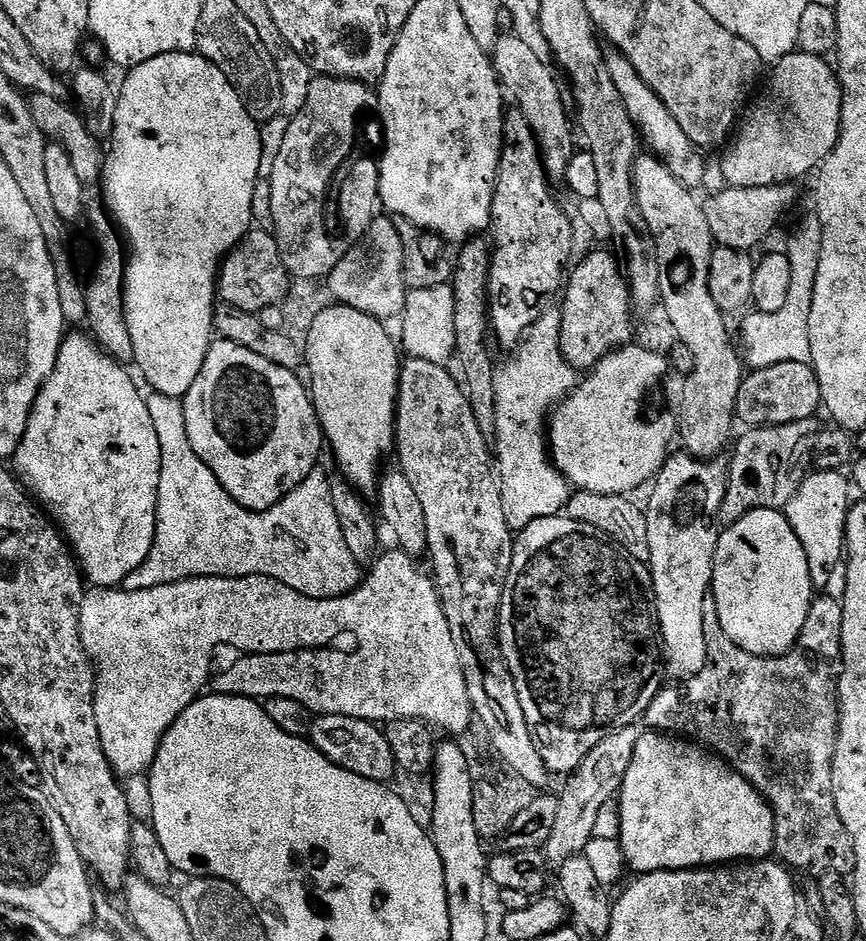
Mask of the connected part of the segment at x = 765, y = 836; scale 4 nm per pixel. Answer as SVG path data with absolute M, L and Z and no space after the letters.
M644 730L644 733L640 737L635 737L634 743L632 745L632 757L630 758L630 766L626 770L624 775L624 780L620 784L620 791L618 793L618 803L620 806L620 839L619 844L621 850L624 852L624 863L629 869L633 868L633 873L643 874L646 872L683 872L685 870L691 870L694 868L706 868L709 866L724 866L729 862L751 862L753 860L763 860L765 858L771 857L773 855L774 849L776 847L776 823L774 822L774 814L772 813L772 808L769 806L768 801L760 795L760 792L755 788L751 782L748 781L746 777L743 776L741 772L736 771L731 764L726 760L721 760L715 752L687 739L681 738L676 734L665 734L663 732L658 732L655 730Z

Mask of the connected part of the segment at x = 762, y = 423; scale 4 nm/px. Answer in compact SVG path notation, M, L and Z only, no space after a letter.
M782 362L745 375L738 390L735 419L753 428L766 428L770 424L799 424L808 422L821 408L819 382L811 363Z

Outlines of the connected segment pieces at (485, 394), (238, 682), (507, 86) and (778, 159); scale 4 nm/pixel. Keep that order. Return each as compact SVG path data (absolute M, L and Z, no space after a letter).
M484 238L463 241L459 248L456 269L453 270L450 278L456 345L446 367L454 378L458 390L462 390L466 402L470 402L474 410L474 418L478 422L478 430L482 430L485 438L492 438L496 435L496 395L494 394L496 371L494 363L492 364L492 356L488 353L490 336L488 279L492 249L489 241Z
M395 550L377 555L371 565L372 573L365 575L359 585L346 596L335 596L332 600L312 600L308 596L290 590L277 580L265 576L195 576L189 580L179 580L173 584L154 586L150 590L124 591L123 587L97 588L83 593L78 604L80 617L80 643L83 644L87 659L94 669L94 718L98 728L98 738L108 765L117 777L136 776L147 773L156 757L156 748L164 737L164 732L180 715L202 696L219 694L222 696L250 696L253 698L290 698L298 702L309 713L322 716L343 716L345 720L367 720L369 722L391 722L393 720L423 720L433 729L441 728L452 738L460 738L471 724L474 724L472 703L466 690L464 671L460 666L460 653L448 626L444 607L440 605L440 595L436 592L433 577L424 572L408 557L404 550Z
M501 35L490 52L490 64L494 75L506 97L507 103L517 108L519 119L528 125L539 155L542 157L543 171L553 181L563 181L568 168L570 152L562 145L568 140L568 124L570 128L570 112L564 109L564 100L560 97L560 88L551 72L540 61L535 50L530 48L519 35Z
M799 50L775 61L768 108L760 108L739 121L736 145L720 164L725 185L753 188L787 184L799 181L799 176L811 168L811 172L819 169L840 136L842 93L839 79L828 73L828 62L823 56Z

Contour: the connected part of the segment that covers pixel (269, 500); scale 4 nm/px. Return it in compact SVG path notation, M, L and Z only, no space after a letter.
M217 339L209 347L190 390L182 397L186 434L194 454L212 471L226 494L250 512L264 512L275 506L312 473L317 463L316 439L319 441L322 436L320 424L305 381L296 376L295 371L271 364L234 342Z

